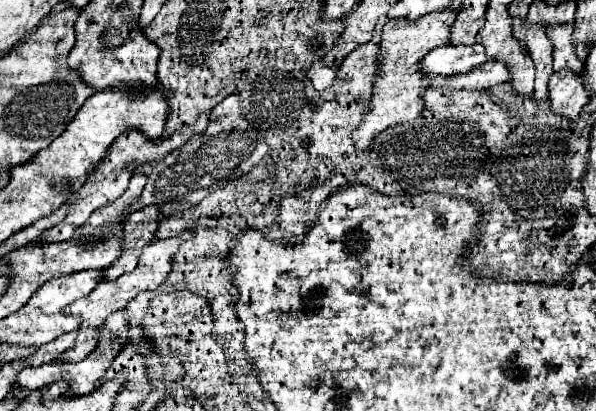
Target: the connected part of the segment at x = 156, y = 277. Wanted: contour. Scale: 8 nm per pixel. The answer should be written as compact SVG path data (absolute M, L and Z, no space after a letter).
M184 231L184 233L176 235L176 237L160 239L160 241L154 241L154 243L150 243L150 245L146 245L146 247L142 249L142 259L140 259L138 267L136 267L132 273L120 275L120 277L114 279L114 281L104 281L104 283L100 283L88 297L82 297L82 299L70 303L70 305L64 309L64 313L66 313L66 315L76 315L76 317L80 317L82 323L80 323L80 329L78 329L76 345L74 345L70 351L62 353L60 361L74 363L74 361L82 361L86 355L90 355L90 353L94 351L94 345L98 345L98 329L106 323L108 315L114 313L114 311L118 311L118 309L124 309L124 307L128 305L128 301L132 301L138 293L158 289L158 287L164 283L166 275L172 271L172 257L178 253L178 247L180 247L184 241L192 239L192 235L194 235L192 231Z

